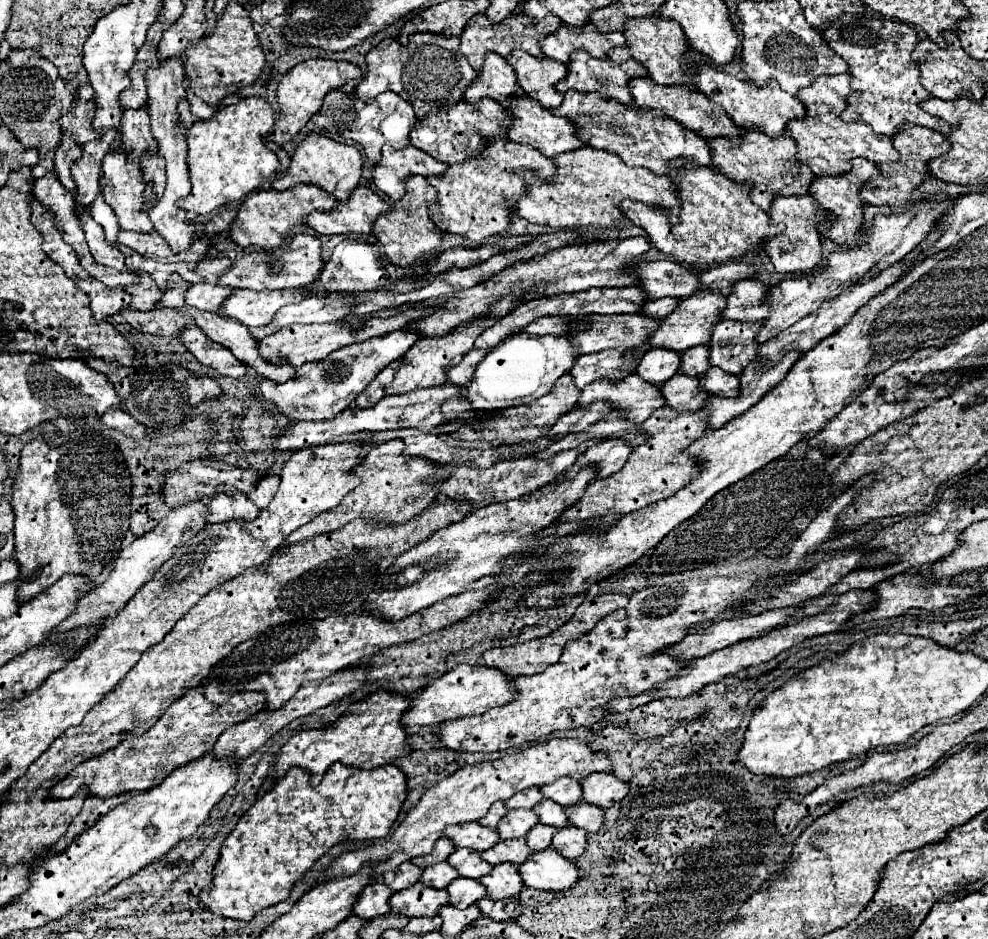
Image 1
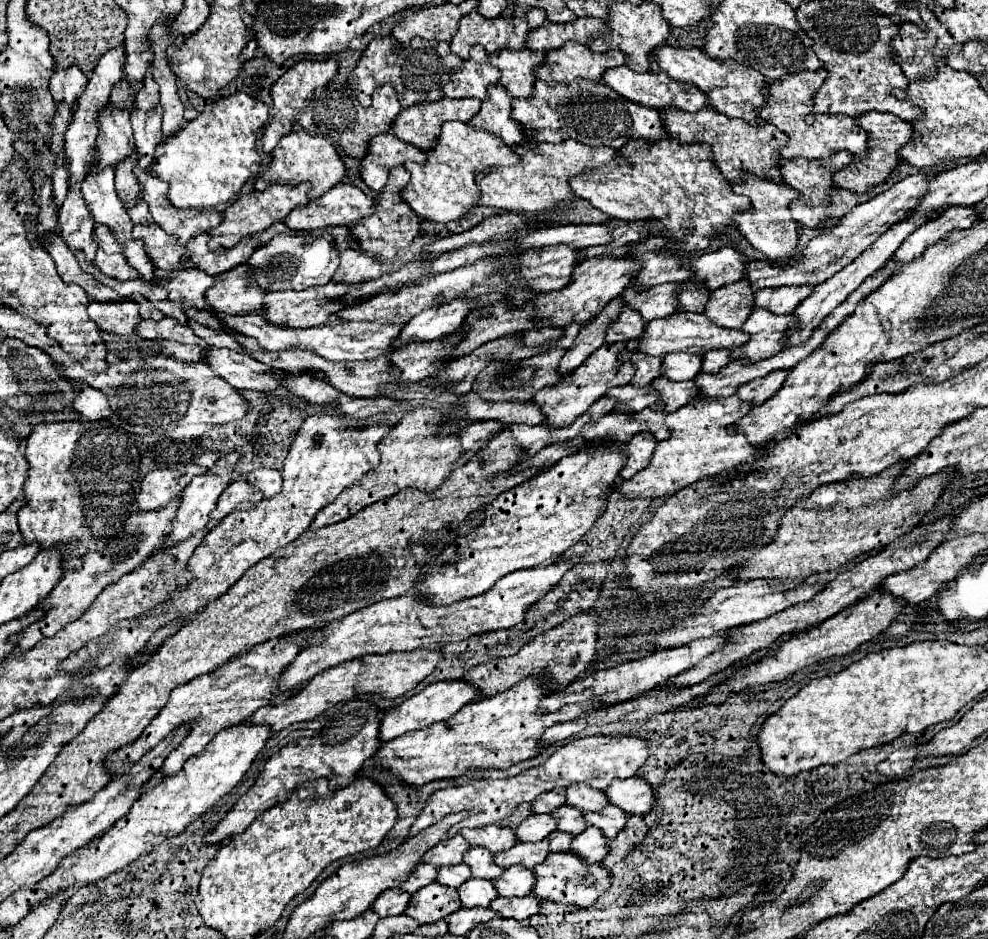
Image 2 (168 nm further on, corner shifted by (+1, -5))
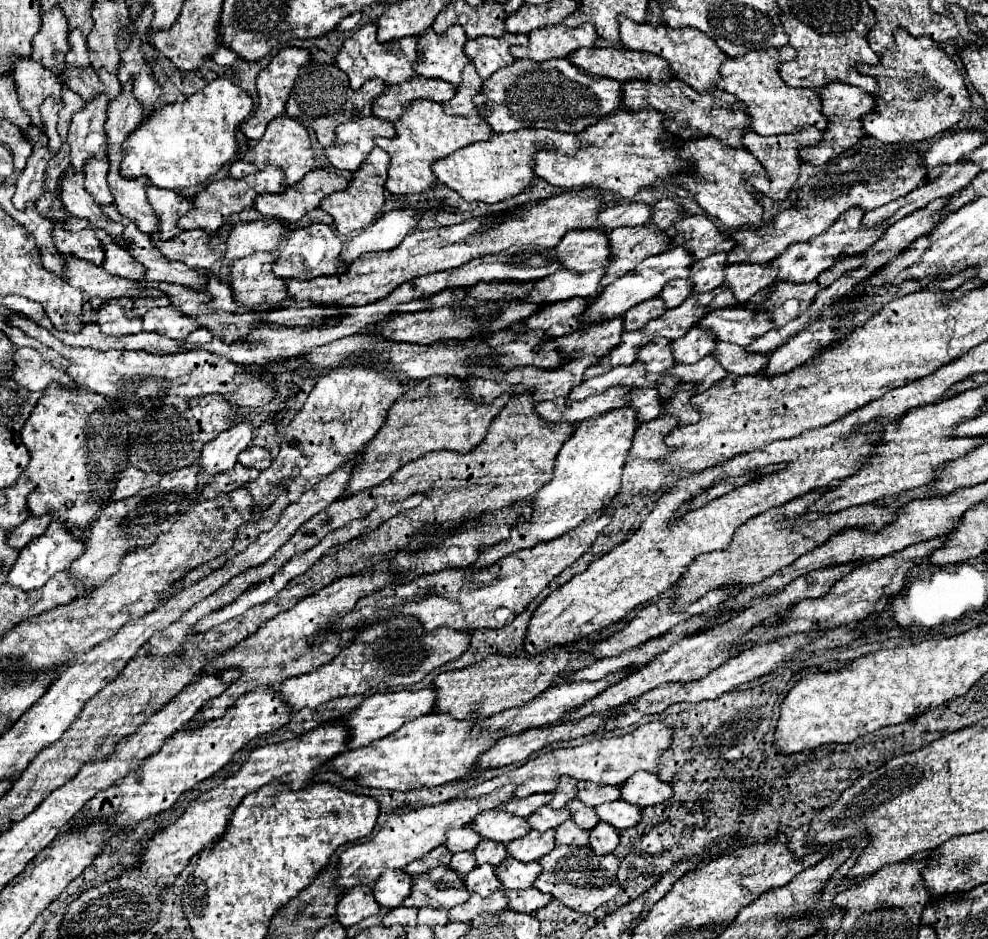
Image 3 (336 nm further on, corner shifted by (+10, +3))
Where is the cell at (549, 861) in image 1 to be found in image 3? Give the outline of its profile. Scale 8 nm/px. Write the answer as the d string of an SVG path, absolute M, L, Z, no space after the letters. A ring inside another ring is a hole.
M559 845L549 855L545 855L545 859L541 859L541 865L543 873L539 875L535 887L543 893L551 893L555 899L563 901L569 909L591 913L599 905L613 899L619 891L617 881L619 859L615 855L595 855L589 845L587 847Z

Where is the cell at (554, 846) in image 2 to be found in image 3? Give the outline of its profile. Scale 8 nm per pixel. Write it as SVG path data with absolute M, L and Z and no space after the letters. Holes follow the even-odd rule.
M565 821L561 827L555 829L557 833L557 845L577 845L583 847L589 843L589 831L579 829L573 821Z

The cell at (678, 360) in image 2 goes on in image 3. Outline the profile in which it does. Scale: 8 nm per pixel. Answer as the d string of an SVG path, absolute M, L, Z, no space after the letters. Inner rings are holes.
M693 327L685 337L677 339L671 349L677 363L697 363L697 359L713 353L717 337L701 327Z

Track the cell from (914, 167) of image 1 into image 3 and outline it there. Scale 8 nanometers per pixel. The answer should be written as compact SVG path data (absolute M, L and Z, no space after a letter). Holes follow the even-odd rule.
M835 81L835 83L829 83L827 87L823 87L819 91L819 99L821 99L821 113L827 117L827 129L823 131L819 145L801 147L801 151L799 151L799 157L811 165L823 165L829 159L841 155L841 151L851 149L865 135L863 127L861 127L861 115L873 111L873 97L867 91L863 91L859 87L851 87L843 81L841 83Z

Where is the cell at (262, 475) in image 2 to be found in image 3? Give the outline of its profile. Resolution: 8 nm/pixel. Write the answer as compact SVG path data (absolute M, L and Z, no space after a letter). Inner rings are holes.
M251 445L251 447L247 447L245 451L241 451L239 463L245 465L245 467L255 467L255 469L263 471L263 469L267 469L267 467L271 465L271 453L269 453L269 449L265 449L265 447Z

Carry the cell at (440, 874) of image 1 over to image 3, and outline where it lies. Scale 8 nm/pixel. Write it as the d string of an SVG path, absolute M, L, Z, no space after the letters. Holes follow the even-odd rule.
M463 851L463 853L455 853L453 855L453 859L451 859L451 863L449 863L461 877L465 877L465 875L469 875L475 867L477 867L477 863L475 863L475 855L471 853L471 851Z

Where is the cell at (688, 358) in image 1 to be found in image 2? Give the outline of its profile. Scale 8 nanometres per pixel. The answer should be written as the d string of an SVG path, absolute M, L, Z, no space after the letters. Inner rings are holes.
M726 349L708 351L702 355L702 373L716 373L726 363L730 363L730 351L726 351Z

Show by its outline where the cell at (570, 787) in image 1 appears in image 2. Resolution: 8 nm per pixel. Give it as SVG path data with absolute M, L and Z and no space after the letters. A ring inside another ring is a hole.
M574 783L566 789L566 805L576 807L580 811L600 811L608 803L604 791L592 789L584 783Z

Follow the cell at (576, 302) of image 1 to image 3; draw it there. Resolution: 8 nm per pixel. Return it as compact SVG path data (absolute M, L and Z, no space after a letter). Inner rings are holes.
M673 279L673 283L667 283L667 287L661 291L661 297L665 299L667 307L681 305L689 295L693 293L693 281L691 279Z

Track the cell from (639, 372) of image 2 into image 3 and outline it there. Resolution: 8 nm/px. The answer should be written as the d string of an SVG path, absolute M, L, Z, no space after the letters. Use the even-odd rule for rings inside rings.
M653 339L651 345L641 349L639 361L645 365L647 373L665 375L667 369L675 365L675 359L671 353L671 343L673 341L669 341L669 339Z

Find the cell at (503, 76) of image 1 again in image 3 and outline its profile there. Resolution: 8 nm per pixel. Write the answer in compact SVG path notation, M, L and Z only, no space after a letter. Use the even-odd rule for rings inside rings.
M453 25L445 33L427 29L417 39L417 51L421 55L419 61L413 63L417 75L443 79L457 87L457 83L461 83L461 71L465 63L469 63L469 57L463 53L467 41L463 27Z

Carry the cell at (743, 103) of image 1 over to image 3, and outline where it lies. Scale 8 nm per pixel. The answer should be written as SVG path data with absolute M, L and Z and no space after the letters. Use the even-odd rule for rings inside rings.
M619 15L619 39L625 49L633 51L649 51L653 55L659 55L669 61L669 67L675 75L675 79L685 81L695 91L709 91L717 85L719 79L719 67L727 59L727 55L709 39L703 31L693 27L681 27L673 29L669 25L649 25L649 23L637 23L629 19L627 15Z

